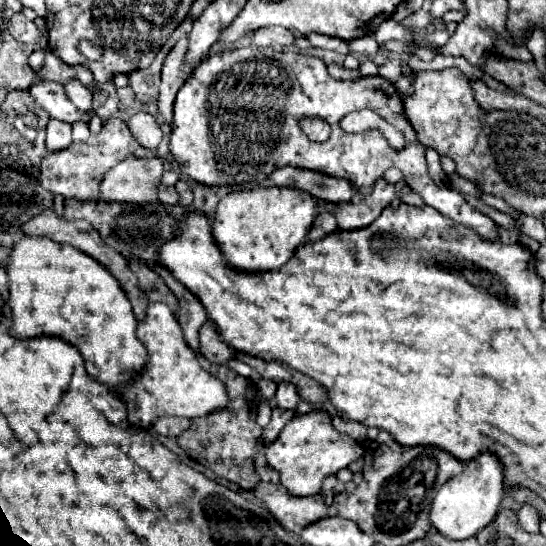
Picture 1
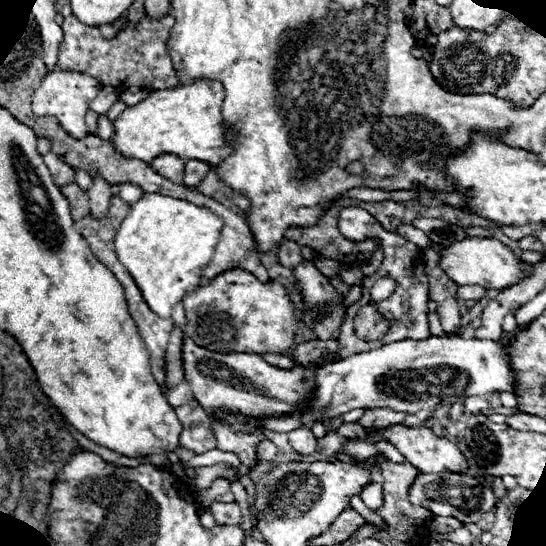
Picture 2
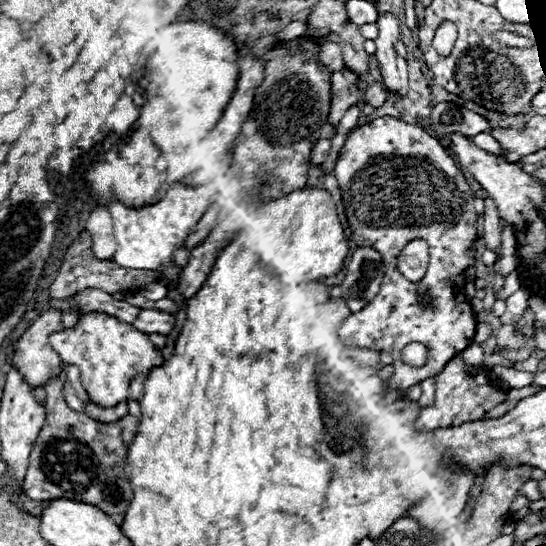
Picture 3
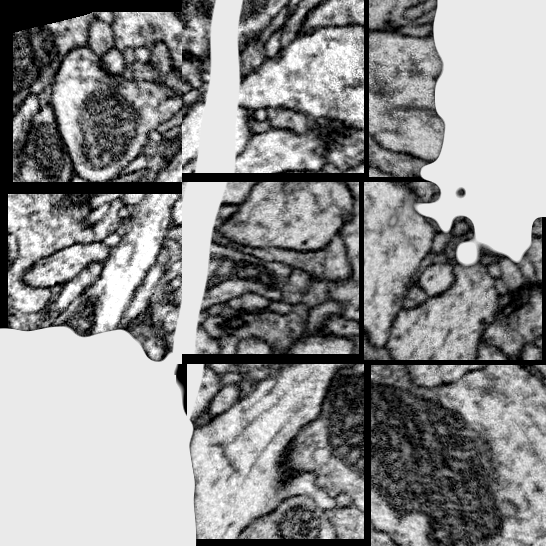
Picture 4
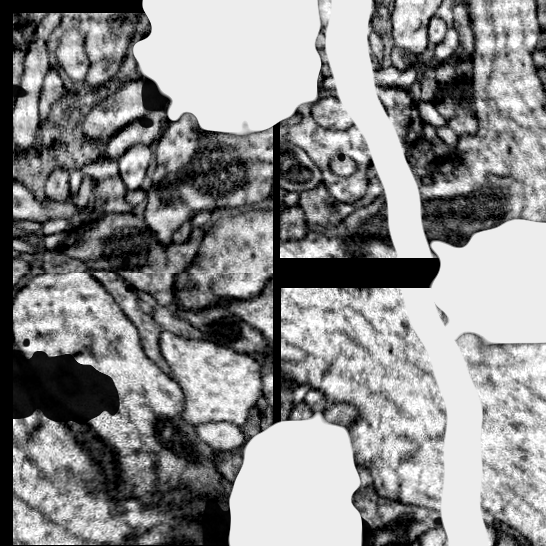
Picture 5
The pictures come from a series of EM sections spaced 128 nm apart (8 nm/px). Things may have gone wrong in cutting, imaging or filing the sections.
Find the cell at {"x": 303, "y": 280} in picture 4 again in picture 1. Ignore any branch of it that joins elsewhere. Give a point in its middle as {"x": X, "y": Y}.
{"x": 325, "y": 224}

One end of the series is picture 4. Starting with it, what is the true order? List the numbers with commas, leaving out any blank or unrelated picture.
4, 2, 5, 3, 1

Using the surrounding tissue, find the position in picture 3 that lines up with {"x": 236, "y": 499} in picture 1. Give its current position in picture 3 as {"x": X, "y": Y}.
{"x": 42, "y": 284}

